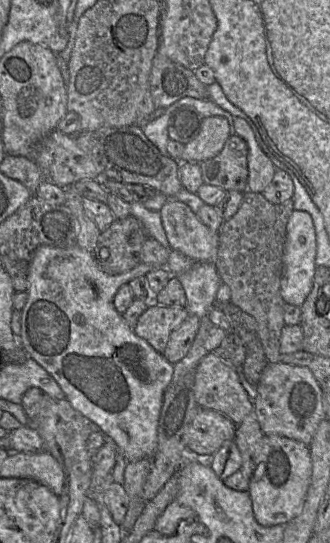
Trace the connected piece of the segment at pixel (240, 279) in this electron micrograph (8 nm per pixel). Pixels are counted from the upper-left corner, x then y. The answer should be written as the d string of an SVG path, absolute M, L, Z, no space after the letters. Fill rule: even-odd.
M245 191L238 211L224 221L218 231L219 247L214 262L223 283L231 291L230 302L256 320L256 331L268 363L280 362L280 336L284 321L285 301L280 293L283 254L287 224L294 202L273 204L262 193Z

